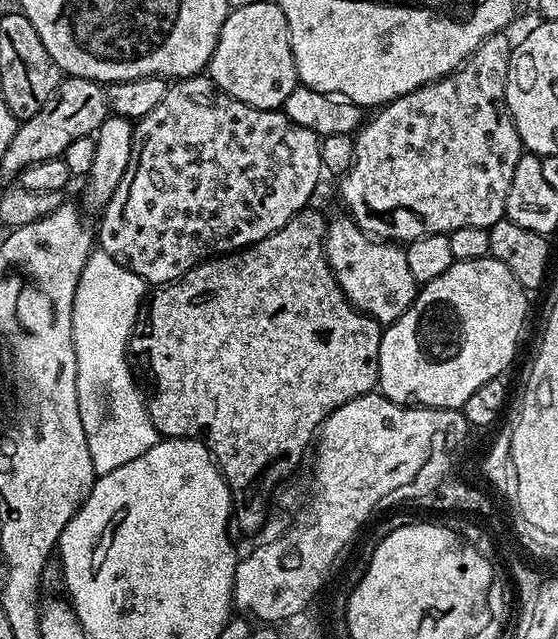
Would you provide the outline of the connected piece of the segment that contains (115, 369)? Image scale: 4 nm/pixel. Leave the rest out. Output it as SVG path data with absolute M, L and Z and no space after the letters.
M93 251L78 278L78 290L74 294L72 337L78 362L78 410L90 446L90 462L94 462L97 476L105 476L110 470L118 470L118 466L126 466L126 462L134 462L134 458L146 454L158 439L145 397L140 397L128 369L128 341L145 299L146 281L141 276L126 266L118 266L110 254Z

